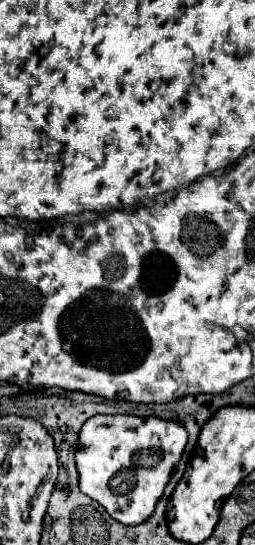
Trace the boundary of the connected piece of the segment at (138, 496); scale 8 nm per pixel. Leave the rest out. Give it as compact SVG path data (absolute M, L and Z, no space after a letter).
M132 414L92 416L80 430L76 450L80 490L100 502L114 520L132 526L142 524L152 516L156 502L164 494L186 442L186 428L174 420Z

